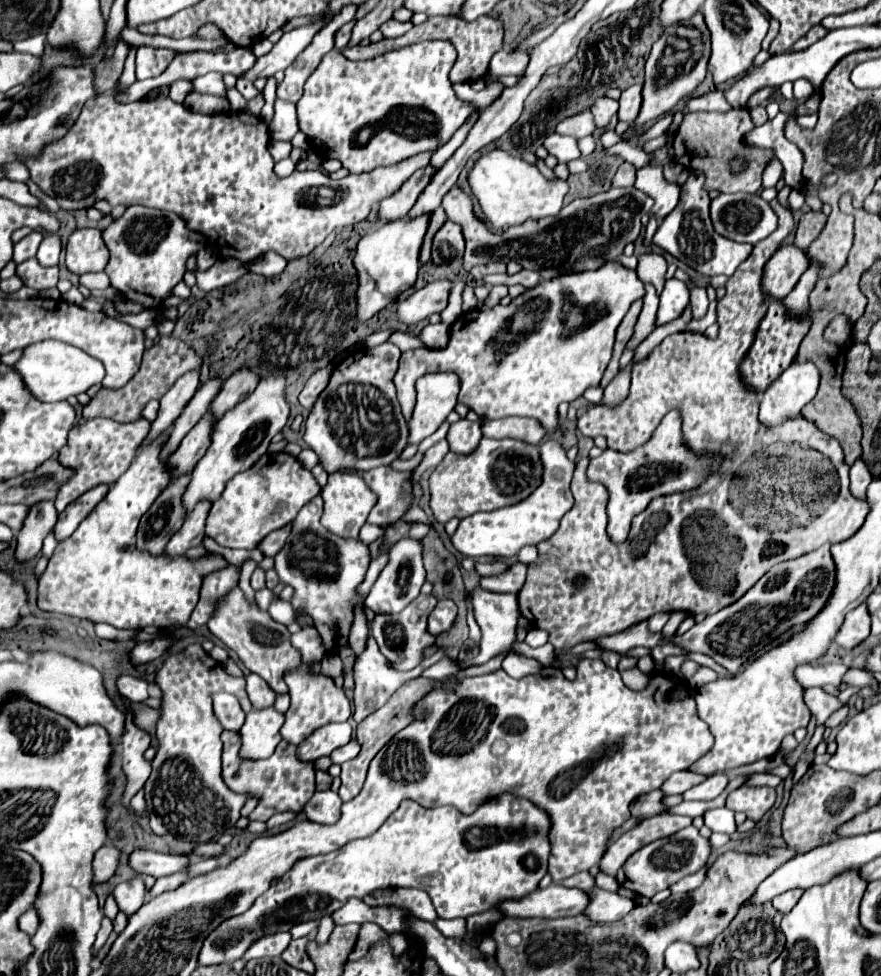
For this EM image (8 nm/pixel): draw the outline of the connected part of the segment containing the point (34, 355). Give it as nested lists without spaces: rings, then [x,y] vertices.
[[[44,340],[24,348],[24,356],[18,364],[14,364],[14,370],[24,378],[30,392],[42,402],[60,402],[70,396],[78,396],[90,386],[100,384],[106,374],[102,362],[94,356],[60,340]]]

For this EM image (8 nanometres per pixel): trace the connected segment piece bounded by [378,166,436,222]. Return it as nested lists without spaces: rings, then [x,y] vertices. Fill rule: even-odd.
[[[426,166],[426,168],[418,170],[418,172],[414,172],[414,174],[402,184],[402,188],[400,188],[396,194],[392,194],[392,196],[388,196],[388,198],[384,198],[384,200],[380,202],[378,216],[380,216],[382,220],[388,220],[388,222],[392,222],[394,218],[404,218],[404,216],[408,214],[408,210],[414,206],[414,202],[416,202],[416,198],[420,196],[420,192],[422,192],[422,190],[426,188],[426,184],[430,182],[430,178],[432,178],[434,172],[436,172],[436,170],[434,170],[432,166]]]

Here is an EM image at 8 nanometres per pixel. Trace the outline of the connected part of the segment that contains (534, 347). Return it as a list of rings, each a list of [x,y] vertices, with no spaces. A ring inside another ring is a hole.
[[[618,260],[606,262],[606,266],[598,270],[586,270],[582,274],[562,274],[562,278],[542,280],[538,286],[524,290],[518,298],[514,298],[508,306],[494,306],[490,310],[470,310],[462,314],[456,324],[450,328],[450,342],[442,350],[426,350],[414,348],[402,352],[400,368],[396,372],[394,384],[397,388],[397,398],[402,406],[402,414],[408,420],[410,410],[416,400],[416,380],[430,370],[450,370],[460,376],[460,394],[458,402],[472,408],[480,420],[506,418],[506,416],[530,416],[536,418],[548,434],[560,430],[558,422],[558,404],[572,402],[584,394],[590,386],[600,386],[602,374],[610,362],[612,346],[616,338],[616,328],[626,316],[630,304],[644,296],[644,284],[636,278],[636,272],[622,266]],[[564,302],[574,302],[574,308],[564,308]],[[524,310],[528,320],[528,330],[516,332],[516,338],[500,336],[506,324],[514,322],[516,314]]]

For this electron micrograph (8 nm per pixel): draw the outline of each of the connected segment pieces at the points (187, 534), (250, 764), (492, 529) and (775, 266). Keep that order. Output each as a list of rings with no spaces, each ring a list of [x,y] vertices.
[[[200,502],[192,514],[188,514],[188,518],[184,520],[182,528],[176,532],[176,536],[170,538],[170,542],[166,544],[166,554],[168,556],[182,556],[186,554],[190,548],[200,546],[202,538],[204,538],[204,524],[206,524],[206,516],[210,510],[210,502]]]
[[[224,730],[222,732],[224,752],[222,752],[222,780],[232,792],[248,794],[252,798],[258,796],[258,806],[250,812],[250,820],[262,820],[266,822],[272,814],[278,812],[300,812],[302,806],[312,798],[314,794],[314,762],[302,762],[296,754],[296,746],[290,746],[290,742],[282,740],[278,744],[278,750],[270,758],[264,760],[248,760],[240,756],[242,738],[240,732]]]
[[[546,440],[540,446],[540,458],[544,466],[542,482],[530,498],[516,502],[514,506],[498,508],[486,514],[472,514],[470,518],[460,520],[458,530],[452,536],[454,548],[464,556],[516,556],[522,546],[538,544],[540,540],[550,538],[558,530],[560,518],[572,508],[570,480],[574,472],[574,462],[566,458],[564,448],[556,440]]]
[[[782,246],[764,266],[762,292],[774,300],[784,300],[808,268],[806,252],[794,246]]]

